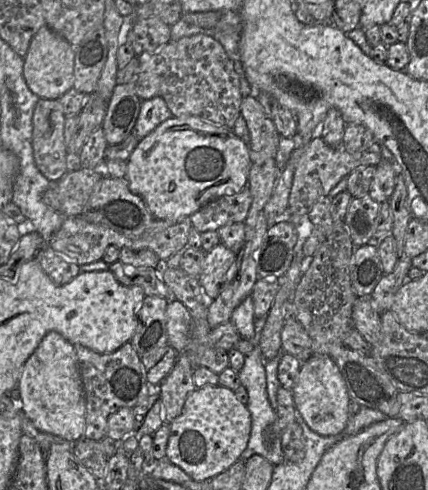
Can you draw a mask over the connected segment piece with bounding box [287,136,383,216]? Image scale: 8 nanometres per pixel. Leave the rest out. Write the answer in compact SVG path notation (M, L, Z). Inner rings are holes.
M322 136L313 138L307 145L295 147L287 162L295 165L292 187L289 194L287 215L307 215L313 204L320 198L327 196L340 180L354 169L363 166L376 166L382 160L379 143L373 143L363 151L349 153L341 144L338 147L327 145Z

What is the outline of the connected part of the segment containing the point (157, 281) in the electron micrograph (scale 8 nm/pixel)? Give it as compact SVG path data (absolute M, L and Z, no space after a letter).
M116 261L109 264L108 270L113 273L116 280L125 286L140 286L145 296L160 296L168 302L176 300L172 292L161 279L160 269L152 267L133 267Z

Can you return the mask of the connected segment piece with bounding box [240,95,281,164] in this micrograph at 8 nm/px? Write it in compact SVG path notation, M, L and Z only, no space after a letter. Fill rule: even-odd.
M252 95L244 97L240 114L245 119L250 134L251 163L263 164L266 160L275 158L281 136L259 101Z

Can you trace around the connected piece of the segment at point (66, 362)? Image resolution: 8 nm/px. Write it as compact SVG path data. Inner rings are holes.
M55 331L48 332L25 362L18 380L20 408L34 426L67 441L83 438L86 398L74 345Z

